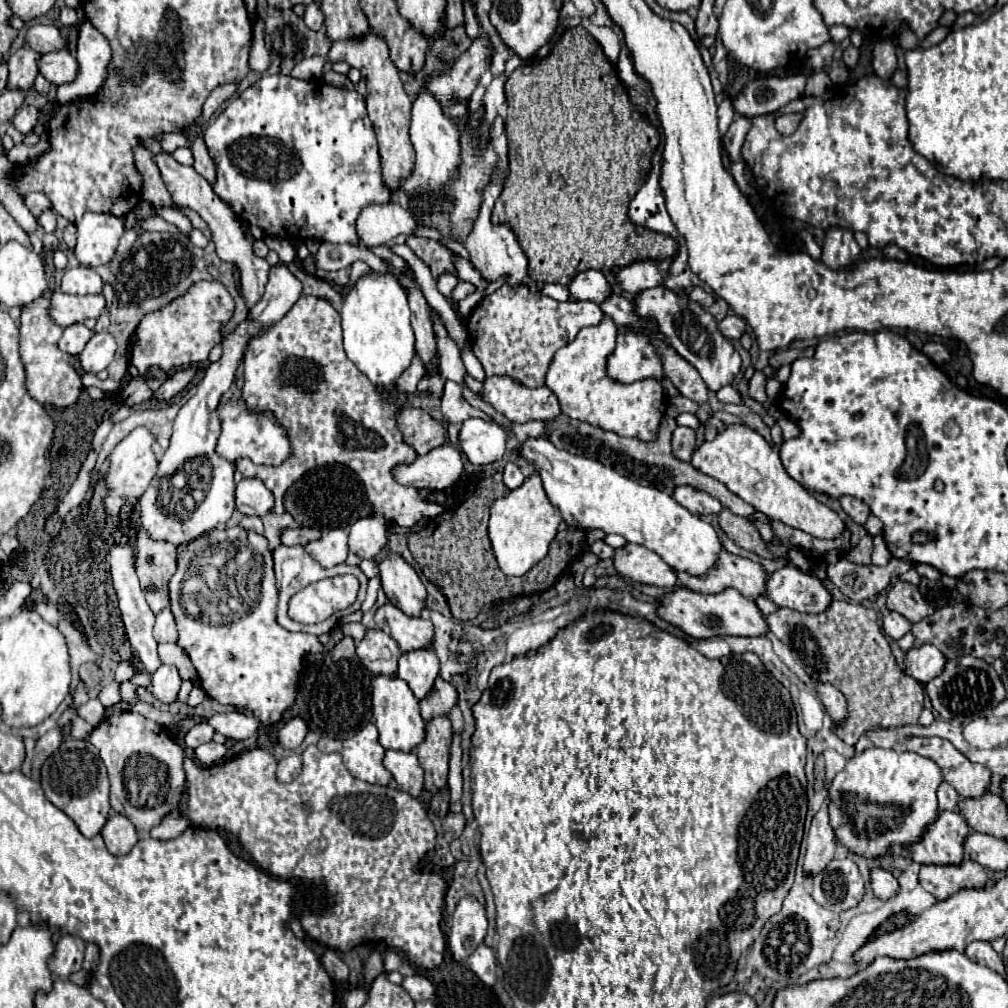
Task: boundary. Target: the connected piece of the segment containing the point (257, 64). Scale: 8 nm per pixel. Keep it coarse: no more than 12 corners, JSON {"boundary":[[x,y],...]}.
{"boundary":[[263,21],[253,25],[253,47],[249,67],[263,73],[269,53],[263,43]]}

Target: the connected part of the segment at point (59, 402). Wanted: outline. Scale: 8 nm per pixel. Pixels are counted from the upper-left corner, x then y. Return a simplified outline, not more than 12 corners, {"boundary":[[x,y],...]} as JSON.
{"boundary":[[41,295],[21,309],[27,391],[73,405],[83,389]]}

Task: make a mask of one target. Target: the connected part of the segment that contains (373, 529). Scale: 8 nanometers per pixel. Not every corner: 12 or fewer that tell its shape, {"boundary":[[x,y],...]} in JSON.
{"boundary":[[381,515],[349,529],[349,551],[373,559],[389,545]]}

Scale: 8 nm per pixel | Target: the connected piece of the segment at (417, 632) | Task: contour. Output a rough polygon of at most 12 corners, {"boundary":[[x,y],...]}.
{"boundary":[[391,603],[375,623],[403,653],[433,645],[433,623]]}

